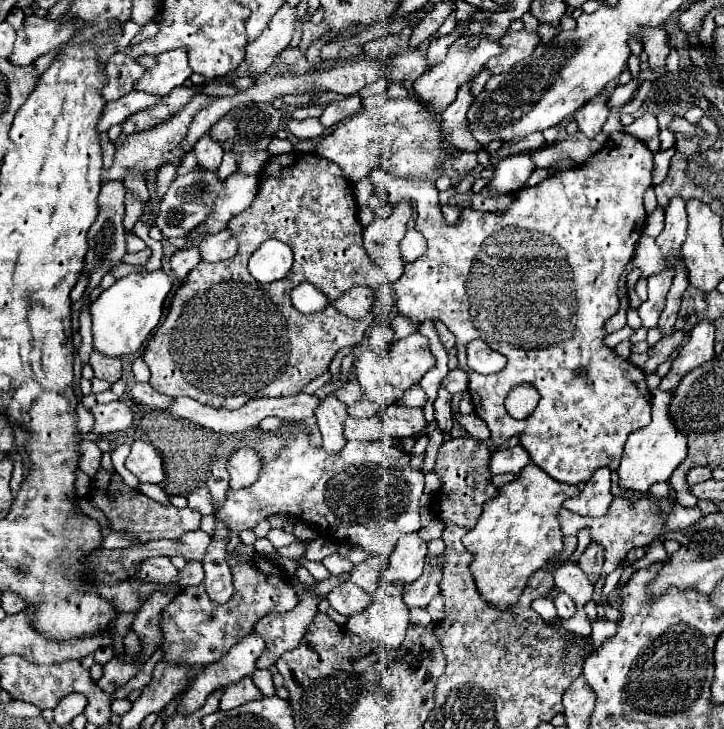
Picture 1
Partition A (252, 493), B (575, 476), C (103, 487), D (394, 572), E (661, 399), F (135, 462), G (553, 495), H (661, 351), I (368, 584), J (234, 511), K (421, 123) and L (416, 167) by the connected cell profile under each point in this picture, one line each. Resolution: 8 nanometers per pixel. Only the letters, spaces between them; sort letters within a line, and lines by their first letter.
A J
B
C
D
E
F
G
H
I
K L

